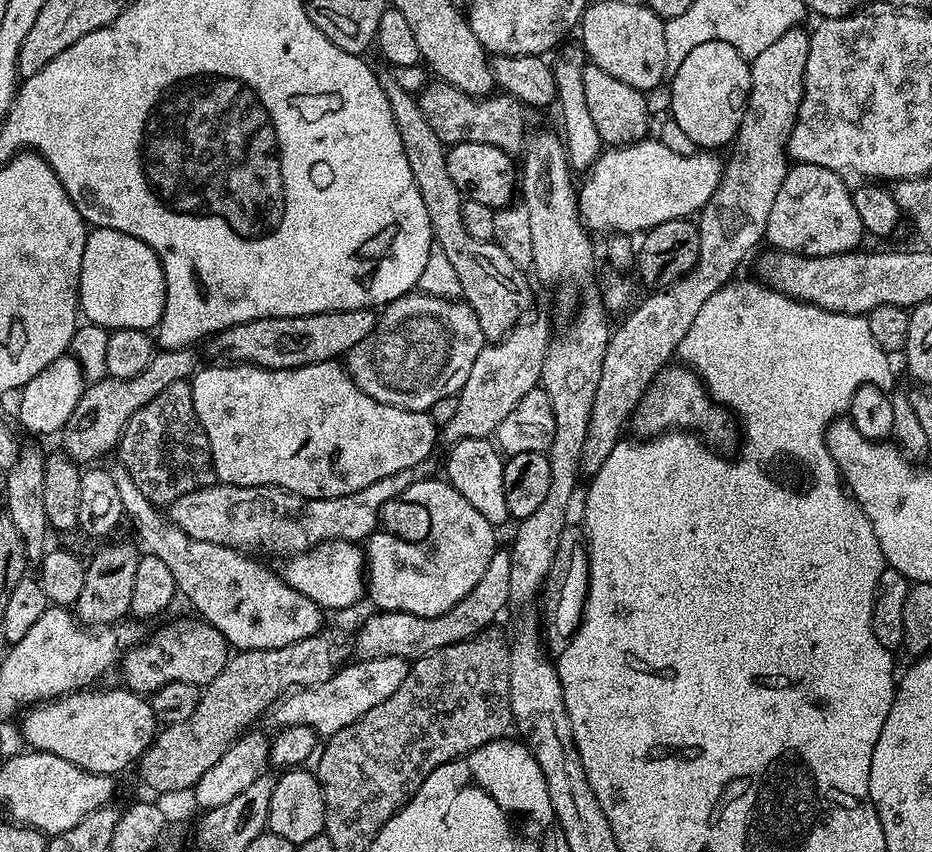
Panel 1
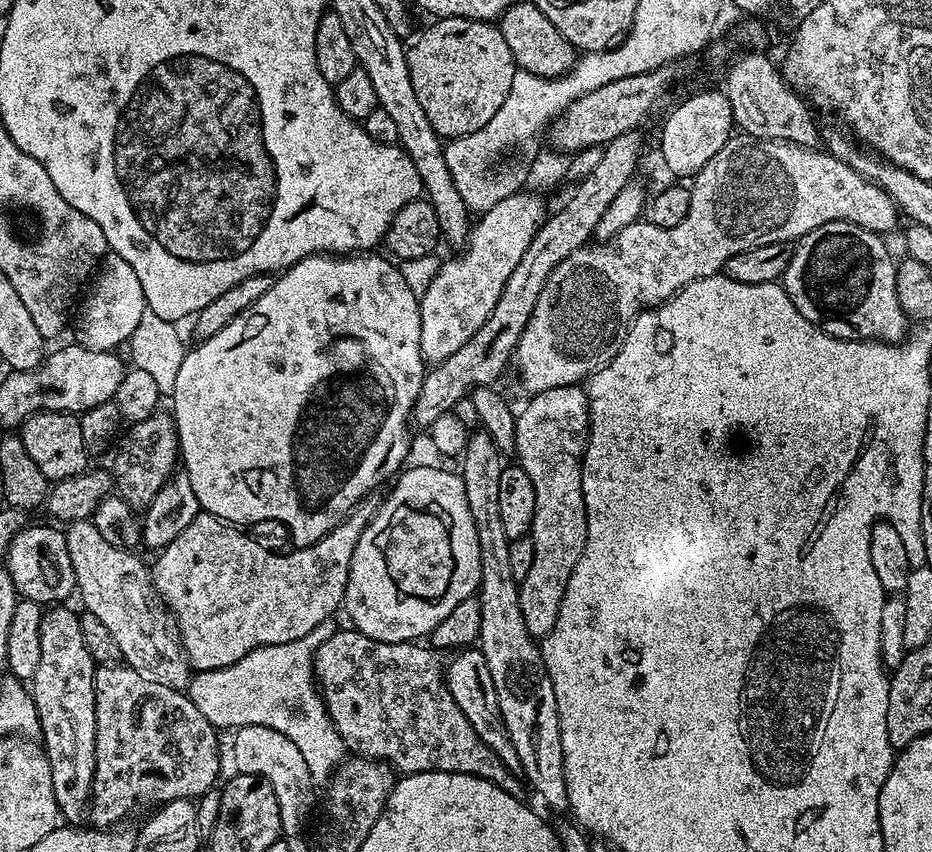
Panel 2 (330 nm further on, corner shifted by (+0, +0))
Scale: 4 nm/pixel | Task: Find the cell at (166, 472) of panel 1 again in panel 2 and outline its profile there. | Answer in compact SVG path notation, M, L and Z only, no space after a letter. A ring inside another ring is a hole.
M158 410L150 414L150 418L132 424L129 429L124 437L121 435L115 441L116 453L112 456L110 471L115 495L122 497L131 508L143 510L154 502L154 494L158 494L169 476L177 471L180 443L176 421L168 410Z

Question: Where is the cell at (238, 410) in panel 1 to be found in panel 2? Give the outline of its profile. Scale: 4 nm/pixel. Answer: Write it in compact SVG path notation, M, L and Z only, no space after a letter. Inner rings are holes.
M321 254L302 258L294 267L277 275L266 294L242 310L218 334L199 341L195 345L197 348L189 347L185 351L170 397L170 411L176 421L182 471L190 478L190 486L194 486L194 494L198 494L203 511L237 526L277 520L288 527L291 543L297 548L305 548L330 534L334 526L348 517L359 500L372 494L383 480L391 481L405 467L408 424L410 428L412 408L422 390L426 371L420 349L420 301L406 286L399 267L391 259L372 255L376 254Z

